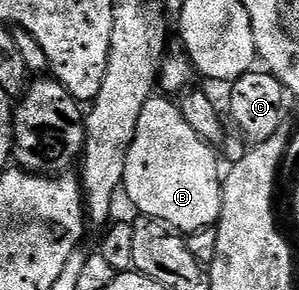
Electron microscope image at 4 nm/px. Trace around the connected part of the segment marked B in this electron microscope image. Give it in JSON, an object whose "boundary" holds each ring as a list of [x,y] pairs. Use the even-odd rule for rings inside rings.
{"boundary":[[[153,95],[142,106],[142,118],[138,118],[138,130],[126,158],[122,188],[128,191],[139,215],[161,220],[181,234],[191,234],[219,221],[224,197],[221,161],[218,156],[216,161],[213,145],[182,118],[179,107],[163,98],[168,99]]]}

